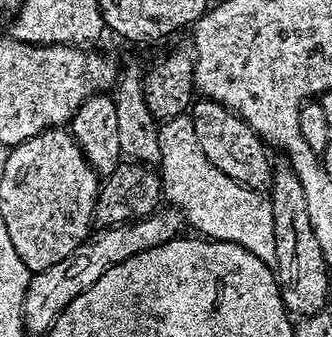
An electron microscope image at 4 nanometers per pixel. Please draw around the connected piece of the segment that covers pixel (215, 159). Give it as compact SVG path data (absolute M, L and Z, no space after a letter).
M199 98L192 103L189 115L195 123L195 137L204 160L249 190L263 194L270 189L273 163L267 157L268 145L259 139L257 133L236 112L231 112L215 100Z

